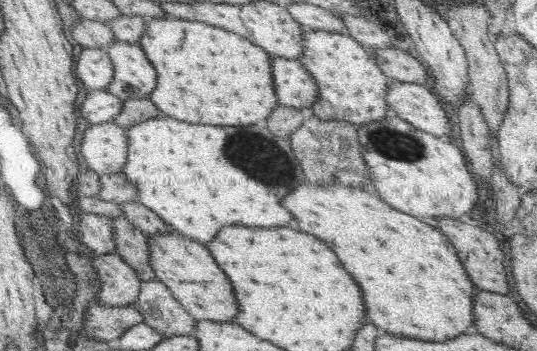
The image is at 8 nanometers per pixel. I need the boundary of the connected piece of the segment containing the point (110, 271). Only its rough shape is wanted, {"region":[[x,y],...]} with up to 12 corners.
{"region":[[115,252],[92,255],[96,300],[135,303],[142,280]]}

